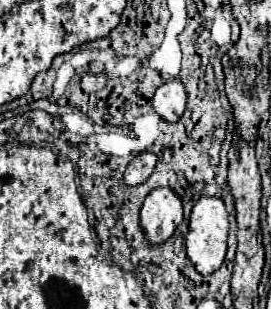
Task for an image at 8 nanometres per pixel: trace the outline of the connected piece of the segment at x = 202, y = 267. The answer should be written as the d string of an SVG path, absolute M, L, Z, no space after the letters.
M201 197L189 217L189 233L185 237L185 247L187 247L187 257L195 265L195 269L201 275L211 275L217 271L227 253L227 233L229 233L229 213L225 209L223 199L219 197Z

